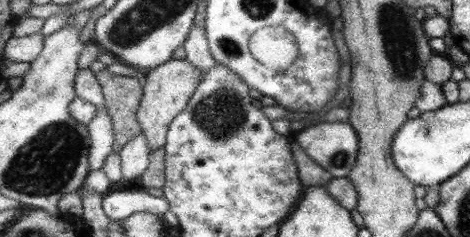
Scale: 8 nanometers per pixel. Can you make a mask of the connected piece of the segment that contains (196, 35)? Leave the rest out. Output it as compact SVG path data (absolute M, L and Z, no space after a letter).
M194 23L194 28L186 36L182 48L185 50L183 59L194 64L194 68L200 72L201 77L204 77L213 68L215 60L208 50L204 26Z

